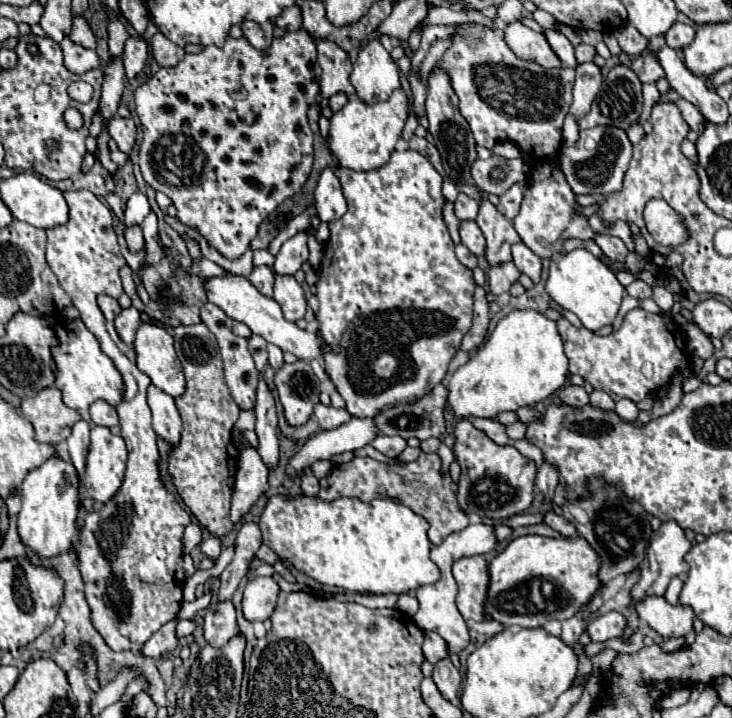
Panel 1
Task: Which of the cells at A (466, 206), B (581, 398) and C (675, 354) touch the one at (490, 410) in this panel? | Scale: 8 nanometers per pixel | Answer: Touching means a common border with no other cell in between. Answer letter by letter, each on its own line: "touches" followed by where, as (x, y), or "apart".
A: apart
B: touches (561, 386)
C: touches (563, 346)

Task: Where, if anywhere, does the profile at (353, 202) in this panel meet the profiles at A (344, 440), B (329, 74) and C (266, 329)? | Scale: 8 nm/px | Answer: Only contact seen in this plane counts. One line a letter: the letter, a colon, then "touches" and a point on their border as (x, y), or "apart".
A: touches (361, 417)
B: apart
C: touches (324, 344)

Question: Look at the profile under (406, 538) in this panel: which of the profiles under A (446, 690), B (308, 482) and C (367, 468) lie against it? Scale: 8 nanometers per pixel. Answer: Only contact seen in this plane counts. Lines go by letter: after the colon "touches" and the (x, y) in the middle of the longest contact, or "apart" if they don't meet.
A: apart
B: touches (308, 494)
C: touches (385, 497)

